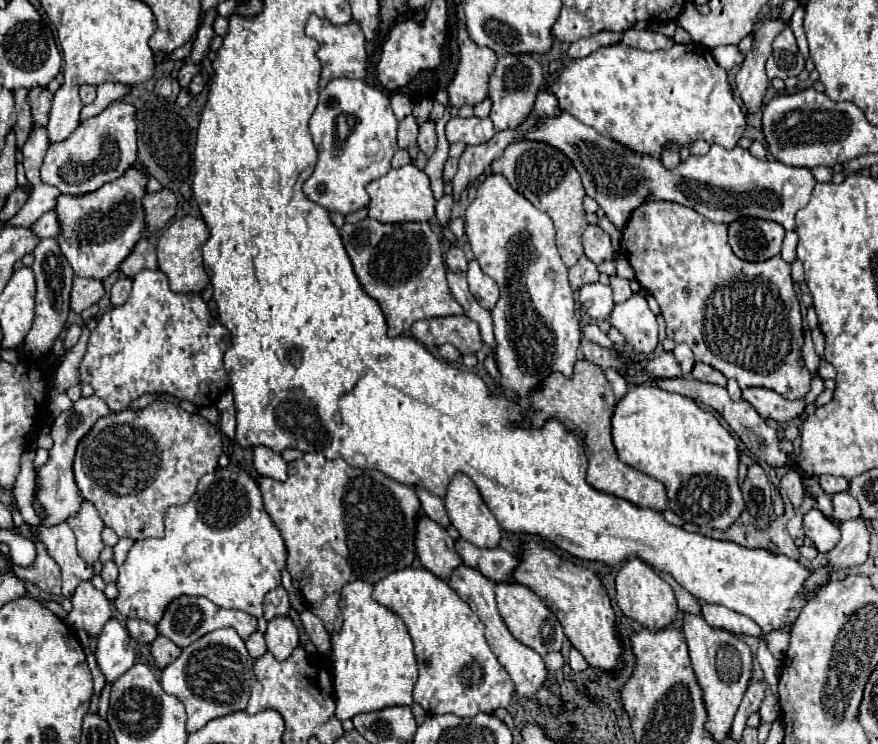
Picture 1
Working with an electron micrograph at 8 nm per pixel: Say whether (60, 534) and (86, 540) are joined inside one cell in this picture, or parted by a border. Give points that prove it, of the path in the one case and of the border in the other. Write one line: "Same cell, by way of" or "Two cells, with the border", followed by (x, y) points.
Two cells, with the border (67, 522), (71, 526), (71, 529), (75, 534), (76, 548), (78, 549), (79, 555), (85, 561), (87, 561), (87, 563), (90, 563), (93, 566)

